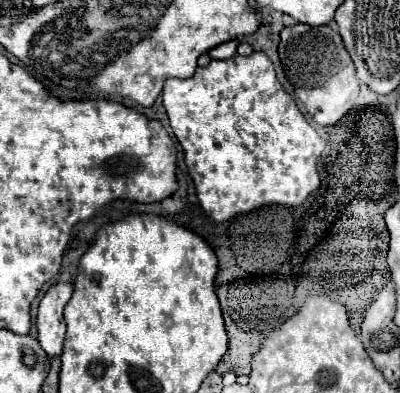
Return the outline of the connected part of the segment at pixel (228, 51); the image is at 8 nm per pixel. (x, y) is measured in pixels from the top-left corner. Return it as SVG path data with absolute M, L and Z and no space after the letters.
M228 40L228 42L224 42L224 44L218 44L216 48L212 48L212 50L208 52L208 56L210 56L210 58L214 58L214 60L230 58L230 56L234 56L234 54L236 54L238 44L240 44L238 40Z

